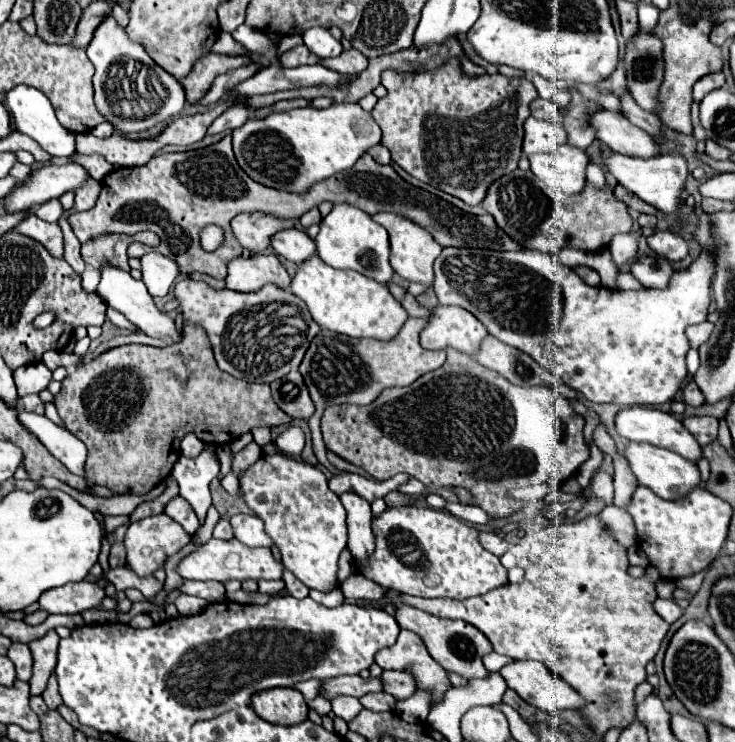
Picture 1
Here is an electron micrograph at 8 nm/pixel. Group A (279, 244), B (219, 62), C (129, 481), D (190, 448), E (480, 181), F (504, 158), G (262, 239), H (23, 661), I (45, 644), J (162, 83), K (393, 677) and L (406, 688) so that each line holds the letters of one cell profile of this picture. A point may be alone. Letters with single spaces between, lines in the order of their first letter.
A
B
C
D
E F
G
H
I
J
K L

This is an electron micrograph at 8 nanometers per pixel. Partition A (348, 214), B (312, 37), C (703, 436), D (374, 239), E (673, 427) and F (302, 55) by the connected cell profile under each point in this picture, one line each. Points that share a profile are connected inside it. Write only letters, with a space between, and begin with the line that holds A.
A D
B
C
E
F

